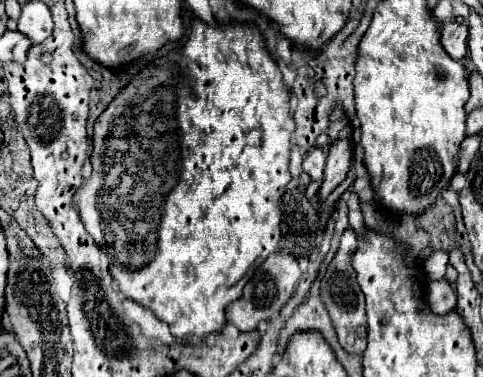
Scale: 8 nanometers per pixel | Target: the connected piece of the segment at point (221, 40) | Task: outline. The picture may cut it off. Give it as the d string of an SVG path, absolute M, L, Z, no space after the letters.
M194 19L190 23L190 35L186 43L168 55L166 67L154 67L152 77L140 85L128 83L120 89L120 93L110 101L106 111L94 123L92 137L92 175L82 179L82 187L74 195L74 209L78 211L86 231L92 235L96 245L100 245L110 259L112 279L118 283L120 293L126 299L148 307L160 321L170 327L170 333L178 339L188 337L206 337L210 333L218 333L226 323L224 309L228 303L240 297L242 287L236 285L244 273L254 263L264 263L264 259L278 251L280 243L280 197L286 191L292 175L288 171L288 157L292 147L294 133L294 117L290 113L290 89L282 81L282 73L276 61L270 57L266 49L266 41L260 35L258 27L252 23L218 23L208 25L202 19Z

